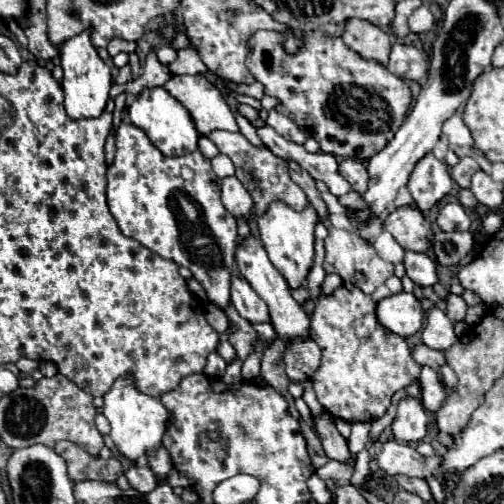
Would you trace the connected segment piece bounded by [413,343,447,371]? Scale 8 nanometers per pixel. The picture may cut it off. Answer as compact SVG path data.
M423 343L417 345L413 349L413 359L419 363L419 365L429 365L431 369L439 369L441 365L445 365L445 353L443 351L437 351L437 349L431 349L431 347L425 347Z

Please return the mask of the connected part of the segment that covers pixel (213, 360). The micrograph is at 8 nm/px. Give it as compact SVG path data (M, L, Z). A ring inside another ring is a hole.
M211 353L211 355L207 357L205 373L207 373L209 377L213 377L213 379L221 379L223 373L225 373L225 367L227 367L225 359L223 359L221 355L217 355L217 353Z

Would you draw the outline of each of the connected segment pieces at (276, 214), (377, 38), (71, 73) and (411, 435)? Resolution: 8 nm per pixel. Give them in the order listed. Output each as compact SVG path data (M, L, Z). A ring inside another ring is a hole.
M273 201L267 207L267 211L261 217L257 217L263 247L271 263L283 273L291 289L301 287L307 281L307 273L313 265L313 229L317 221L319 221L317 211L311 205L305 207L303 211L295 211L283 201Z
M349 19L345 33L343 33L343 43L351 51L359 53L363 59L371 59L375 63L387 65L389 49L391 49L391 37L387 35L385 29L375 27L369 21Z
M89 31L67 39L61 45L61 67L63 67L63 91L65 91L65 109L73 121L95 119L105 111L111 81L111 69L101 61L97 49L91 45Z
M405 397L397 405L397 415L391 425L397 441L417 443L427 433L427 415L419 399Z

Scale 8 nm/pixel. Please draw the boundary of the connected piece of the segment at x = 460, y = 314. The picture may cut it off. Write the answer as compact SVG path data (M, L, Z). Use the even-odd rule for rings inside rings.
M449 295L447 297L447 317L457 323L465 319L465 311L467 311L467 303L463 301L461 295Z

